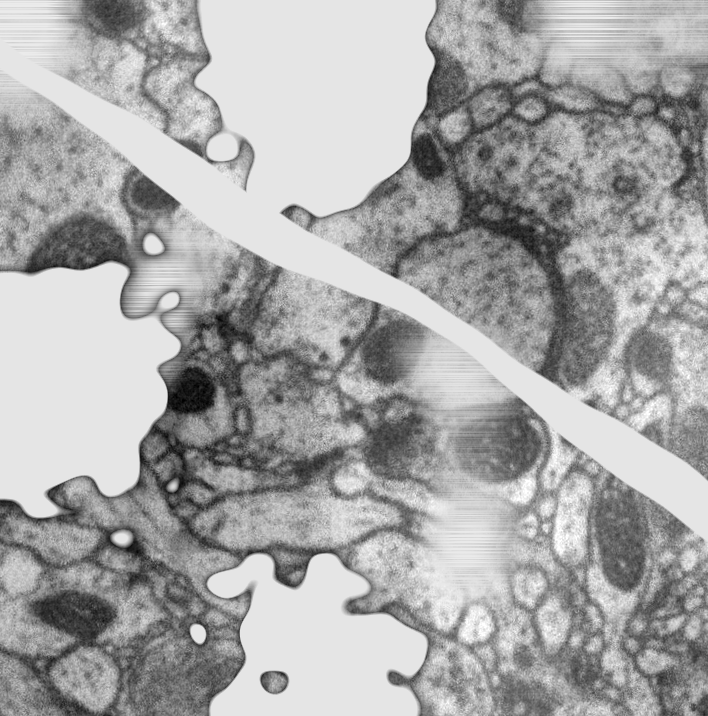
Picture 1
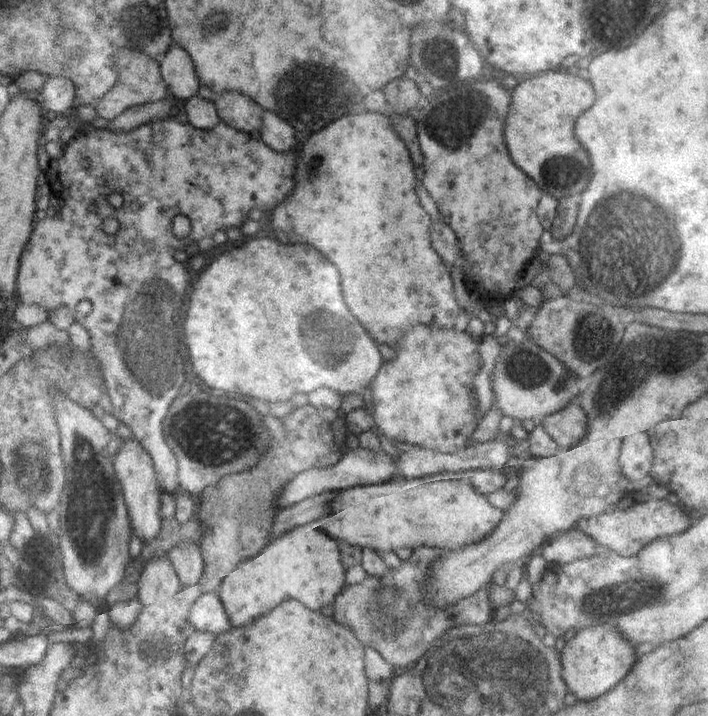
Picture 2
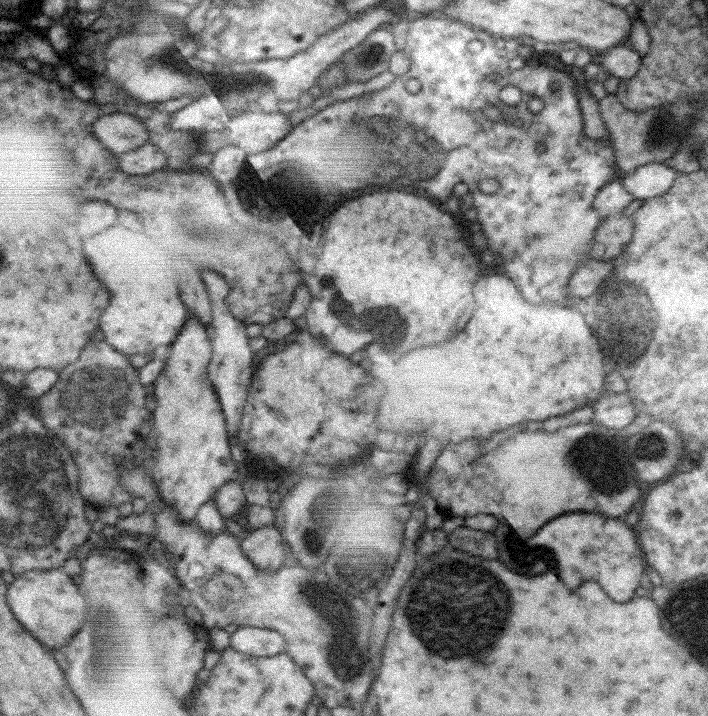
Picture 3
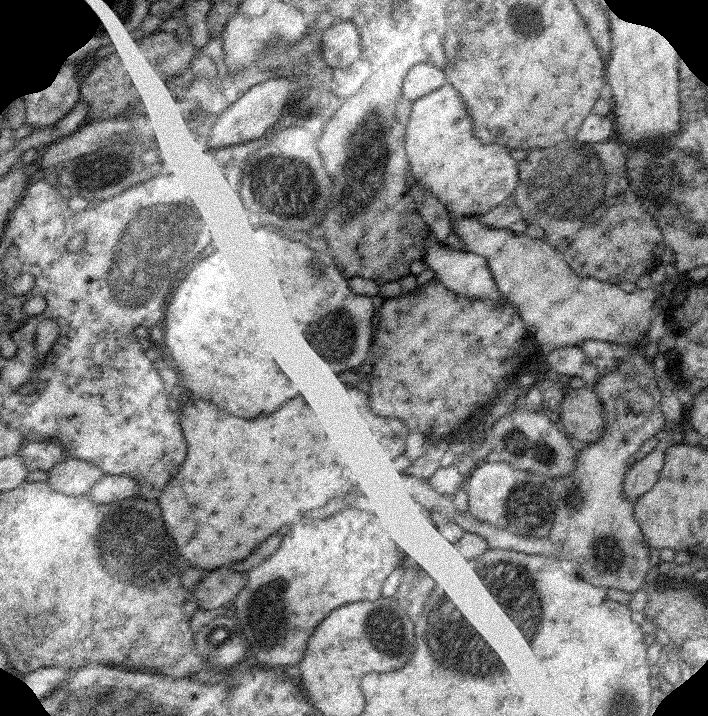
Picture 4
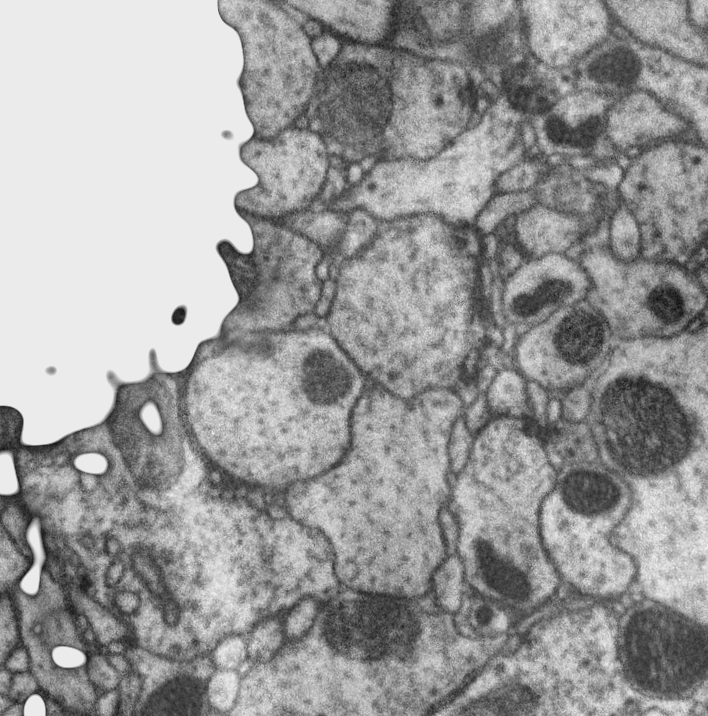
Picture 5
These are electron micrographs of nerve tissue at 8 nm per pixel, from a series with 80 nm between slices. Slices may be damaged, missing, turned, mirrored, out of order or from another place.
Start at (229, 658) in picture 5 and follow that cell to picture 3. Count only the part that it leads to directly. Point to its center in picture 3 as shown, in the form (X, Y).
(612, 198)

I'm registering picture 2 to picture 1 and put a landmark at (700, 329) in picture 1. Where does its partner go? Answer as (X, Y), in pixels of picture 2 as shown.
(39, 346)

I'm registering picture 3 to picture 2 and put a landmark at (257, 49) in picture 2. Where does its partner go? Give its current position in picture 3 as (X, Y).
(667, 262)

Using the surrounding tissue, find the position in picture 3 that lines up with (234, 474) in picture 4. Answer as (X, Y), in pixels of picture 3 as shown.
(514, 355)

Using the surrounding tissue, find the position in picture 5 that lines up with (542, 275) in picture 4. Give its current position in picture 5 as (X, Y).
(407, 181)

